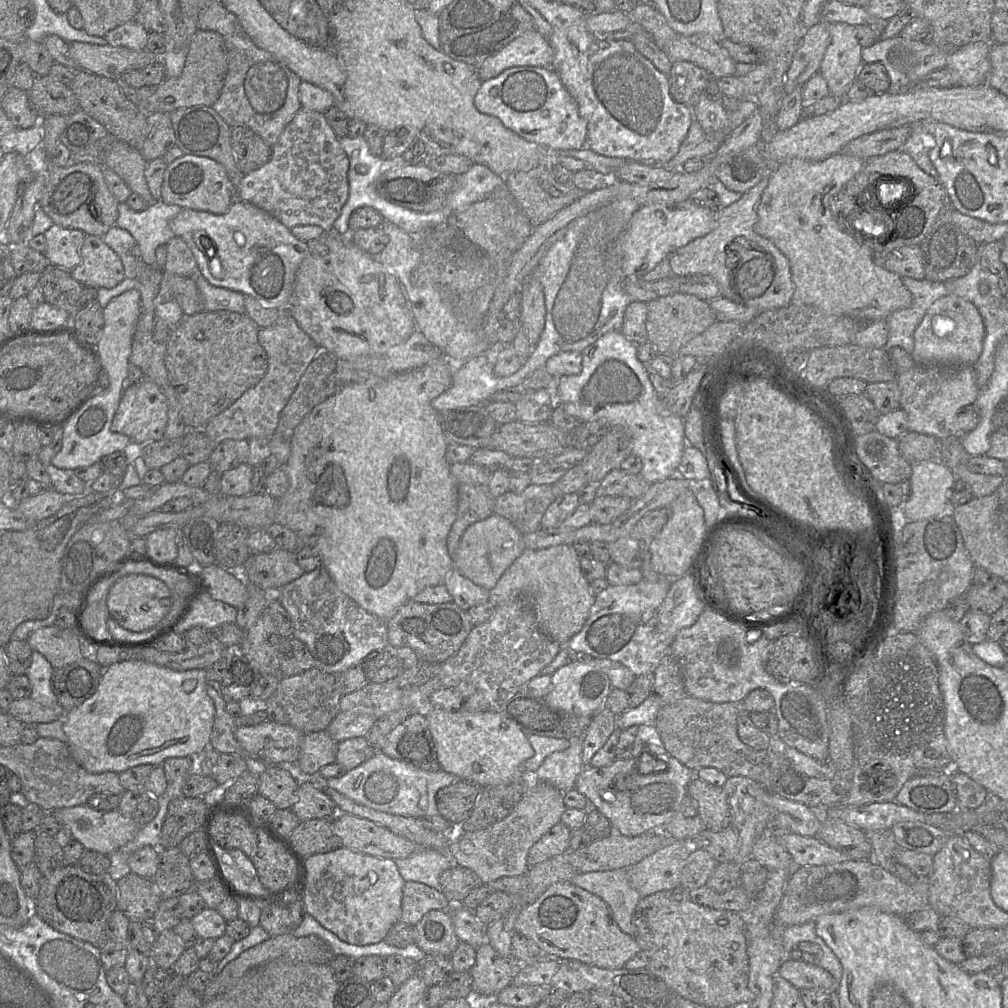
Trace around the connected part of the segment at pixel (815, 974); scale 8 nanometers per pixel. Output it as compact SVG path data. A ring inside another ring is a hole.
M785 959L779 966L777 974L799 990L819 988L832 993L838 989L838 981L817 965Z

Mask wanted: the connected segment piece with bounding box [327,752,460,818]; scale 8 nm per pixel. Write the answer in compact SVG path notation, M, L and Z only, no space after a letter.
M376 752L370 759L339 778L327 779L328 786L351 800L377 811L421 818L438 815L436 793L460 779L444 770L429 772Z

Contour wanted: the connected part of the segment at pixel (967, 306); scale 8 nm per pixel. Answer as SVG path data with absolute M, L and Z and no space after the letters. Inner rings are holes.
M953 294L937 299L914 331L912 358L916 364L942 367L973 366L979 359L985 337L983 319L969 301Z

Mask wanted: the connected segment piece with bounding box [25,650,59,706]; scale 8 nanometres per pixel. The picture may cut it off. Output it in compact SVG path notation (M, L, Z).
M32 651L32 661L25 673L31 685L30 698L44 706L59 705L52 689L53 670L42 654Z

